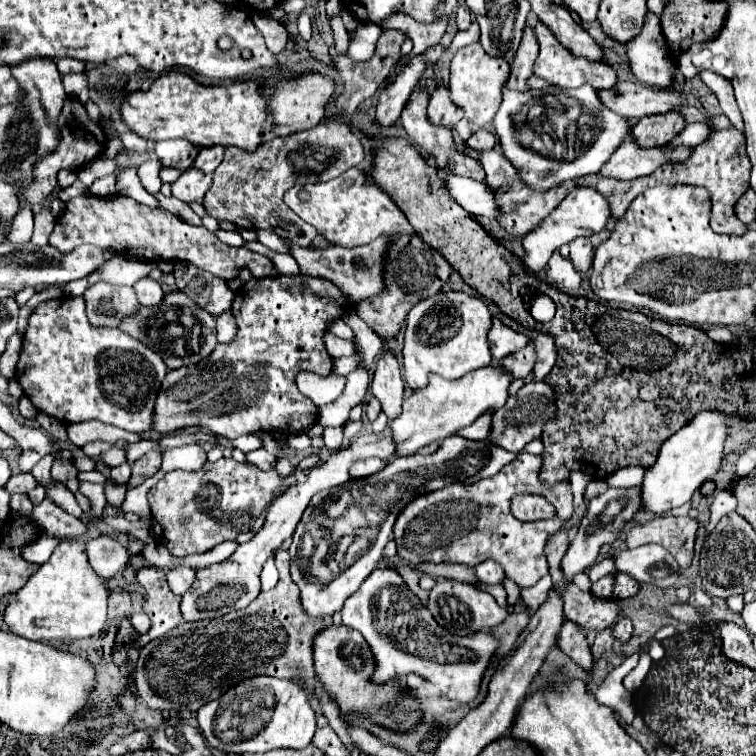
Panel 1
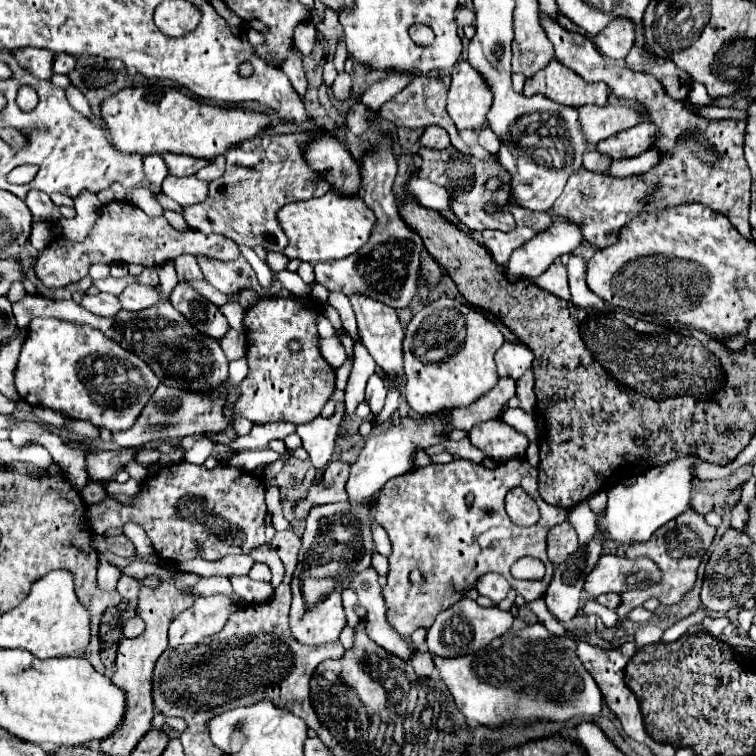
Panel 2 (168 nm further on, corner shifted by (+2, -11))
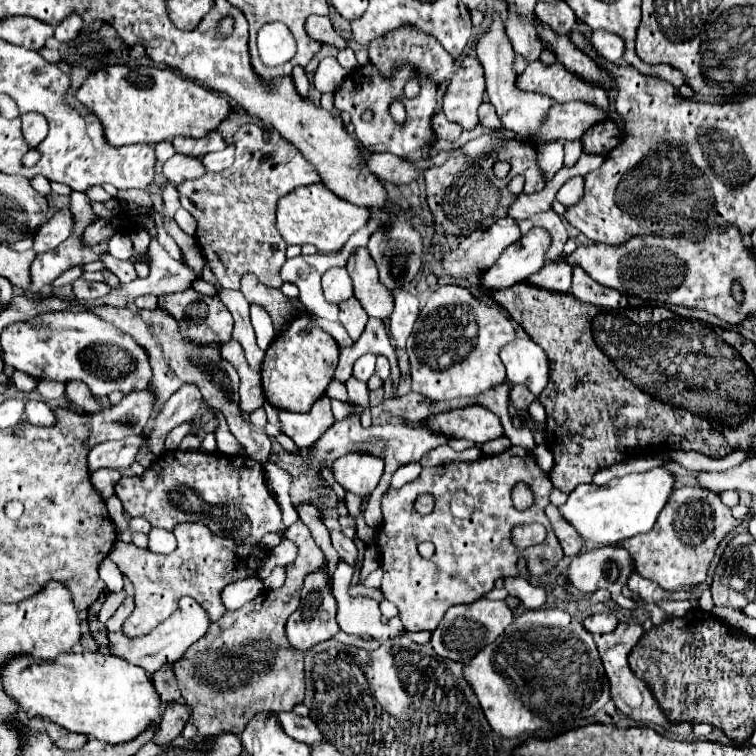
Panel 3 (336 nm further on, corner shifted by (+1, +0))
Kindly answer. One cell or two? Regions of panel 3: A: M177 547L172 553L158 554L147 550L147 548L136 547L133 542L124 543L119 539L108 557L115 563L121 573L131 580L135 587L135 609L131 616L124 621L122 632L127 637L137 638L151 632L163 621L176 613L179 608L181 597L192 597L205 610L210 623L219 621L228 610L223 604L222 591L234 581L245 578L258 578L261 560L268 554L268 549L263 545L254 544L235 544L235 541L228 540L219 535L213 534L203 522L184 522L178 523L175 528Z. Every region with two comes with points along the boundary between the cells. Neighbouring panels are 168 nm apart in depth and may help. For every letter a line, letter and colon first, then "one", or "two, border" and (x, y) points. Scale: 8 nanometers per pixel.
A: one

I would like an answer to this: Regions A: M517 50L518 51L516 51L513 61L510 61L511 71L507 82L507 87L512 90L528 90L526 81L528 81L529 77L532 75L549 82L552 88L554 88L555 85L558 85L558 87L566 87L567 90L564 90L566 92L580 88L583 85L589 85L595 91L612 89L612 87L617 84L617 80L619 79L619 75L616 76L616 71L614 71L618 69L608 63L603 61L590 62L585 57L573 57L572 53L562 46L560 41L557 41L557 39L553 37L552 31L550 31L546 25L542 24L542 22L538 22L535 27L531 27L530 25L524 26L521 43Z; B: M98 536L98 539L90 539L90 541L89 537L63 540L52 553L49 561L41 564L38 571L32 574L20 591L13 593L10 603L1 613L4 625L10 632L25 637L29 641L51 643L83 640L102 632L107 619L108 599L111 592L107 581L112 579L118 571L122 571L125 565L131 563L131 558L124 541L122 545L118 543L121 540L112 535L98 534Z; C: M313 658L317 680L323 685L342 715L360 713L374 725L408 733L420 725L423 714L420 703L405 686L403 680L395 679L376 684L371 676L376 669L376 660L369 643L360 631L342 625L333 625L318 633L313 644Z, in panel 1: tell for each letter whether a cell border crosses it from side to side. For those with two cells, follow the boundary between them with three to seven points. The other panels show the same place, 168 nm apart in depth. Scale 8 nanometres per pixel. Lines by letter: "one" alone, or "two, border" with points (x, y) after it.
A: two, border (535, 27), (538, 53), (533, 62), (533, 74)
B: two, border (85, 539), (86, 559), (90, 563), (91, 568), (106, 582)
C: one

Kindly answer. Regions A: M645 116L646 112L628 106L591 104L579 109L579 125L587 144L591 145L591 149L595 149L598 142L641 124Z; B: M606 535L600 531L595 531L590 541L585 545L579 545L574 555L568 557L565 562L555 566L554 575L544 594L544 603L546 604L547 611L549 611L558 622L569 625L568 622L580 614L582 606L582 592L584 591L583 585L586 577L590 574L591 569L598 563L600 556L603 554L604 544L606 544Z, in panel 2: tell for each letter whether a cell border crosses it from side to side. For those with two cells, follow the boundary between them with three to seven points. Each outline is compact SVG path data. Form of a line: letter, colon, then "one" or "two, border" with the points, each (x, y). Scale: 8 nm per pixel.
A: one
B: one

